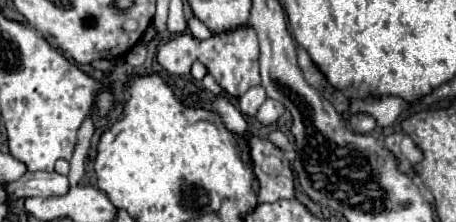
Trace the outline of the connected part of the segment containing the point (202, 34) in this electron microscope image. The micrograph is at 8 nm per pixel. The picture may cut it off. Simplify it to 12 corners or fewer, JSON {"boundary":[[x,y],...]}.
{"boundary":[[191,17],[189,33],[195,39],[209,39],[211,31],[197,19]]}

